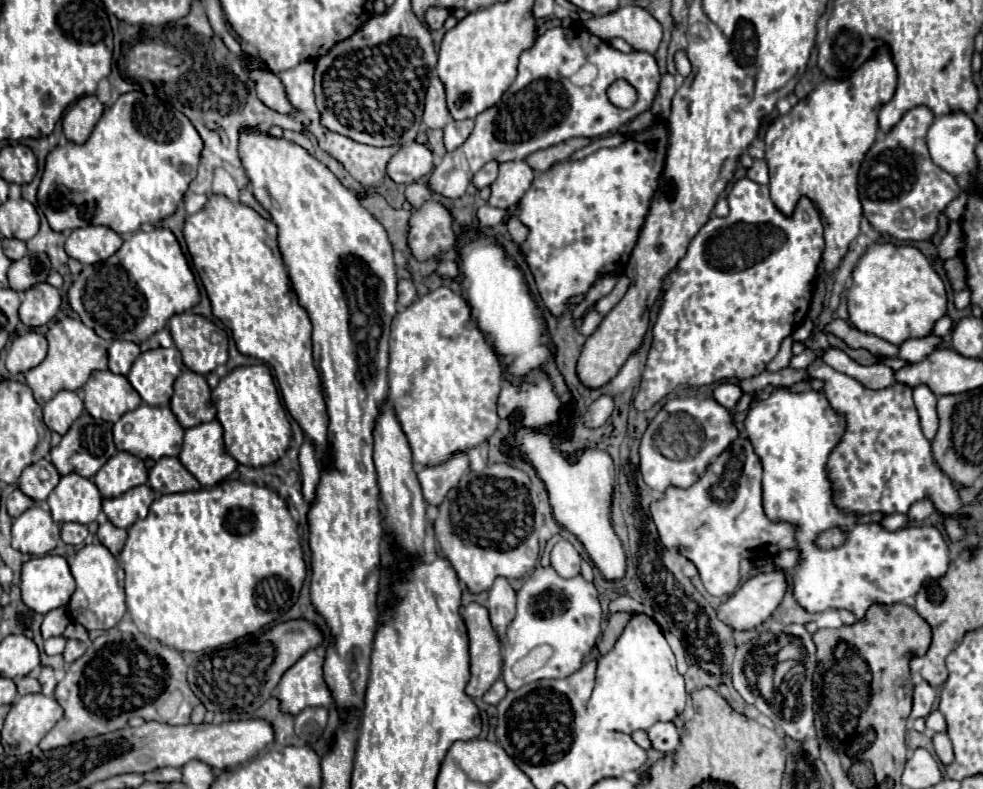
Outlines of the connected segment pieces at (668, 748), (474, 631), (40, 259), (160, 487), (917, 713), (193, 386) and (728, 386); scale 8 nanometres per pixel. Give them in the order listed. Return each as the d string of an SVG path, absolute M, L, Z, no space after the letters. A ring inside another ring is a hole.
M656 722L656 726L652 726L648 730L648 738L650 738L654 750L670 754L670 752L674 752L680 736L678 736L674 722Z
M472 602L464 610L466 618L462 612L462 620L466 620L470 640L470 680L466 694L470 698L482 698L500 676L500 642L484 606Z
M26 254L22 260L12 262L8 270L10 288L16 292L24 292L34 284L46 282L48 272L50 272L50 262L46 254Z
M160 458L148 474L148 486L162 494L200 490L200 482L182 466L178 458Z
M920 682L920 684L914 688L914 706L912 706L910 720L926 718L926 716L932 712L934 700L936 700L936 690L934 690L928 682Z
M184 370L180 378L176 378L170 408L182 428L192 428L216 418L216 408L212 404L206 378L190 370Z
M724 382L724 384L718 384L718 386L714 388L714 400L716 400L720 406L728 408L728 410L734 410L734 408L736 408L740 396L742 396L742 390L740 390L740 386L734 384L734 382Z

